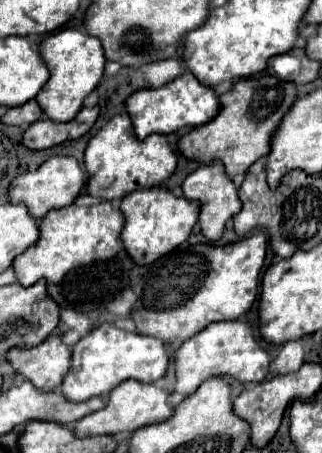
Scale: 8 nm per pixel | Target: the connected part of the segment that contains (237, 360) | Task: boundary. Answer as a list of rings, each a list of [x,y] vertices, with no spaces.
[[[245,319],[213,323],[177,349],[175,391],[181,395],[191,395],[209,377],[231,377],[239,383],[261,383],[269,373],[269,361],[269,345],[253,335],[253,327]]]

